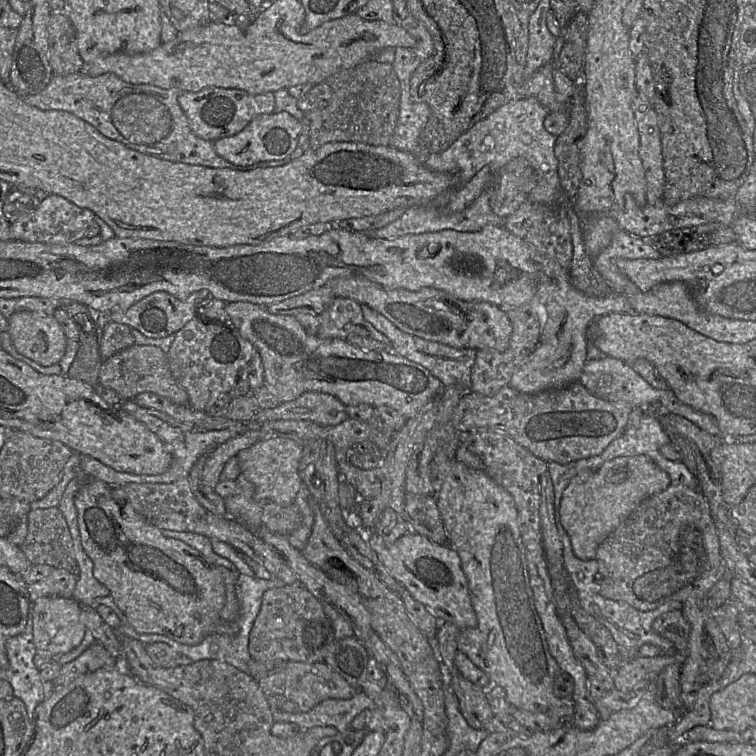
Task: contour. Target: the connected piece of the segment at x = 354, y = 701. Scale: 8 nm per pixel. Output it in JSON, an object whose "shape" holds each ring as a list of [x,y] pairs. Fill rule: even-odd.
{"shape":[[[362,690],[349,699],[327,699],[308,712],[289,713],[273,708],[274,722],[289,722],[298,725],[299,731],[313,727],[335,727],[341,735],[347,737],[353,733],[351,722],[365,709],[376,708],[373,700]]]}

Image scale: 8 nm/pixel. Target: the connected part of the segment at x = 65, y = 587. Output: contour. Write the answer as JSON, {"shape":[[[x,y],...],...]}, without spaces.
{"shape":[[[55,568],[43,580],[28,585],[30,601],[33,603],[40,597],[62,596],[73,597],[77,577],[65,569]]]}

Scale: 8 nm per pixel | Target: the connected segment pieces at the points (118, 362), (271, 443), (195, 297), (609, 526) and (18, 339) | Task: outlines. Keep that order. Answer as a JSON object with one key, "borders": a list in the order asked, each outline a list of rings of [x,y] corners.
{"borders":[[[[134,344],[103,360],[99,383],[114,389],[122,400],[133,400],[138,394],[150,391],[175,404],[188,404],[189,401],[187,391],[174,379],[170,371],[167,353],[153,345]]],[[[274,436],[258,441],[236,455],[241,476],[254,486],[254,499],[274,502],[281,506],[288,506],[294,503],[303,483],[299,474],[302,449],[303,445],[300,441]]],[[[208,290],[193,292],[187,299],[179,300],[173,295],[158,291],[154,292],[133,304],[126,311],[113,310],[110,320],[126,324],[131,329],[136,329],[149,338],[164,338],[178,332],[187,322],[197,316],[198,306],[203,300],[211,297]]],[[[647,456],[618,457],[597,469],[576,475],[565,489],[560,504],[560,520],[569,535],[574,554],[582,560],[593,560],[598,546],[646,498],[666,490],[671,485],[668,474]]],[[[19,311],[8,318],[8,332],[15,348],[43,366],[58,363],[67,348],[67,337],[52,315]]]]}

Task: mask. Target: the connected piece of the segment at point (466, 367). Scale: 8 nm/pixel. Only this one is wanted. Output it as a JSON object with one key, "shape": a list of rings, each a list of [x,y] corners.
{"shape":[[[362,304],[361,310],[364,319],[390,340],[390,349],[393,352],[426,368],[433,376],[439,379],[443,388],[455,386],[461,388],[463,391],[470,391],[472,384],[471,373],[477,350],[471,348],[454,348],[441,342],[419,338],[401,331],[385,316],[368,305]]]}

